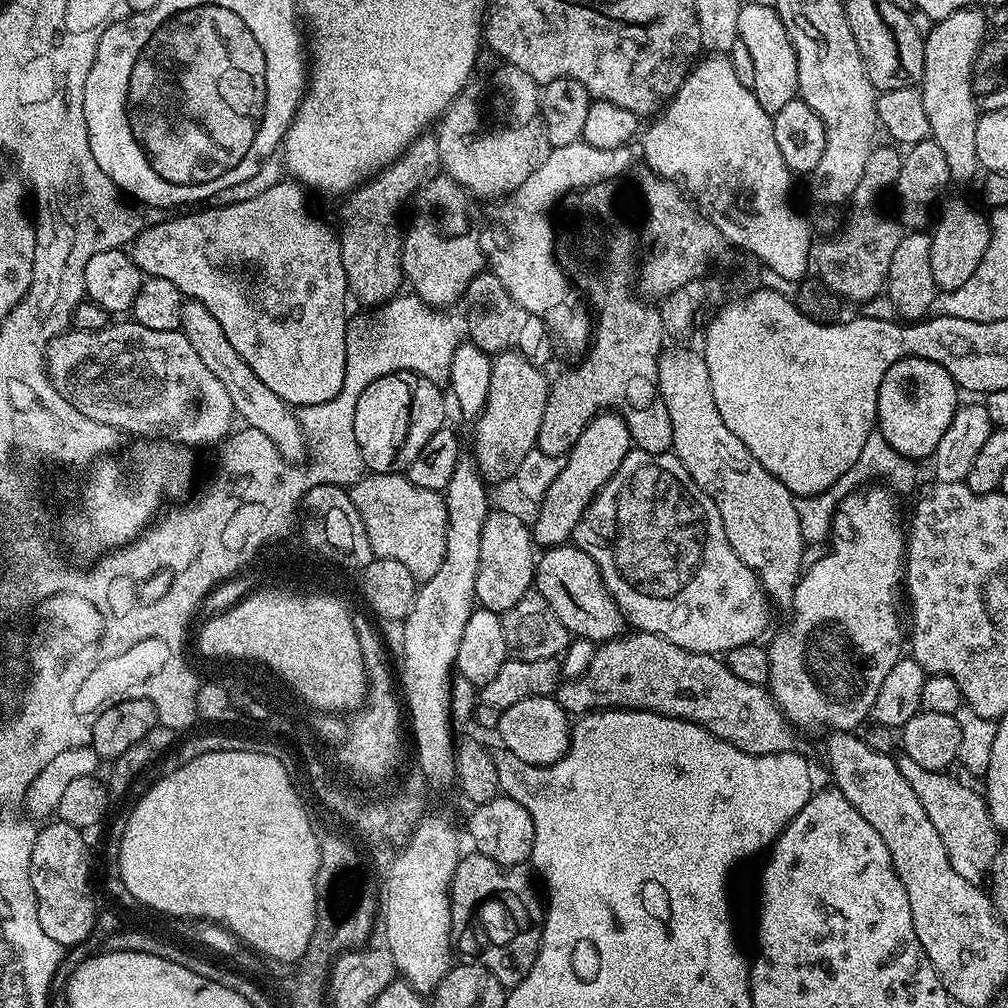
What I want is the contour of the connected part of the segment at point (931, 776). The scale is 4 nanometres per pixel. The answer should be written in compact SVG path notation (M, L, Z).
M899 755L896 761L900 773L918 795L927 817L940 835L954 870L971 884L981 885L991 873L994 855L1000 845L999 831L989 817L983 795L948 776L949 773L926 770L909 756Z

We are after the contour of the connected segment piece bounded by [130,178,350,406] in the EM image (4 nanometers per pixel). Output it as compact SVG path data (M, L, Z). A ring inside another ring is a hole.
M284 178L279 184L270 186L264 193L257 197L250 198L249 201L238 202L234 205L226 205L224 208L213 206L206 207L205 212L192 212L189 216L176 216L173 220L164 220L161 224L156 224L153 228L148 226L141 227L140 233L130 245L130 255L135 264L140 267L145 277L157 276L166 278L178 286L178 290L184 293L185 297L202 302L214 318L218 318L218 326L222 326L222 334L230 338L230 346L238 350L238 354L282 398L289 406L303 406L306 404L321 404L330 402L342 390L342 382L346 374L346 358L349 354L349 346L346 342L350 315L348 316L348 300L350 301L350 289L348 286L348 275L342 266L342 254L340 253L340 238L328 224L323 224L314 213L308 209L306 189L303 184L293 182L291 179Z

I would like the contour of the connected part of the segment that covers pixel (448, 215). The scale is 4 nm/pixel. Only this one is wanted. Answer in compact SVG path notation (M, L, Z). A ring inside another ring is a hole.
M447 174L433 175L414 193L416 213L412 216L412 225L407 225L402 240L400 265L404 267L404 279L407 287L434 308L447 309L456 299L463 297L471 280L486 268L486 252L480 249L480 208L471 192L462 187Z

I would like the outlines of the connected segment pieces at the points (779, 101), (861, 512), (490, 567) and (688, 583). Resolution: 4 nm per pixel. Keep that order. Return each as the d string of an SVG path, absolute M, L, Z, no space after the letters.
M745 3L738 14L739 43L748 51L748 60L752 63L752 80L750 87L762 110L774 114L786 106L786 102L798 96L798 62L794 54L794 46L786 34L786 26L782 26L782 18L778 18L775 7L768 4Z
M876 482L850 493L841 502L832 522L832 552L807 565L792 595L792 621L772 641L767 641L770 674L766 687L785 718L801 733L859 729L865 723L863 720L871 717L886 676L902 659L900 651L906 648L906 628L900 625L900 596L902 600L906 528L900 525L900 504L896 498L891 487L883 488Z
M489 511L482 526L482 546L478 550L478 558L476 598L479 607L501 614L509 612L522 597L528 595L534 584L538 552L529 521L524 521L516 512Z
M633 450L627 458L620 463L616 473L610 478L610 482L600 493L592 499L592 505L584 511L584 516L578 522L578 526L572 531L571 543L581 548L600 567L600 573L604 584L610 590L610 594L616 599L616 604L624 614L624 619L633 629L642 632L657 632L659 636L665 636L674 646L682 646L686 650L695 652L711 652L713 654L726 654L734 646L750 644L761 639L764 627L768 624L768 608L770 601L760 585L759 578L734 554L730 542L726 538L726 530L722 526L722 514L718 514L718 506L714 506L712 499L690 478L686 466L675 454L650 454Z

